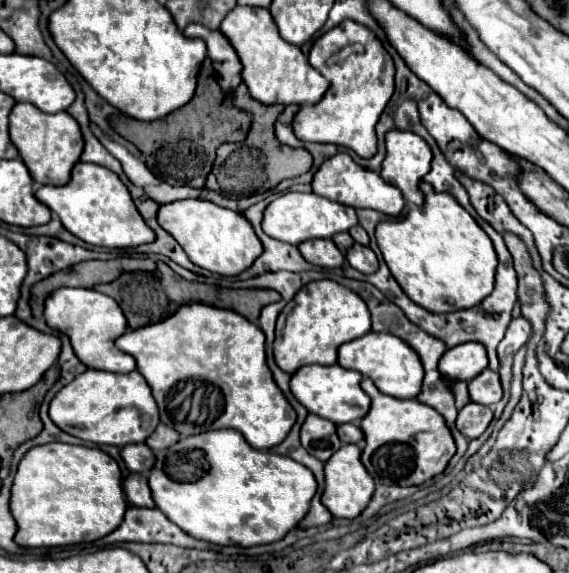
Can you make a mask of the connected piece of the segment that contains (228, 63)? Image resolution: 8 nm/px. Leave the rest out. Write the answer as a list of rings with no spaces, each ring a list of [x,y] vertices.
[[[190,23],[184,33],[188,37],[198,37],[198,39],[206,39],[208,45],[208,57],[212,61],[212,67],[216,69],[216,73],[220,75],[220,87],[224,93],[232,93],[240,83],[240,61],[236,51],[232,49],[232,45],[228,43],[228,39],[220,33],[220,31],[210,31],[204,25],[196,25]]]

